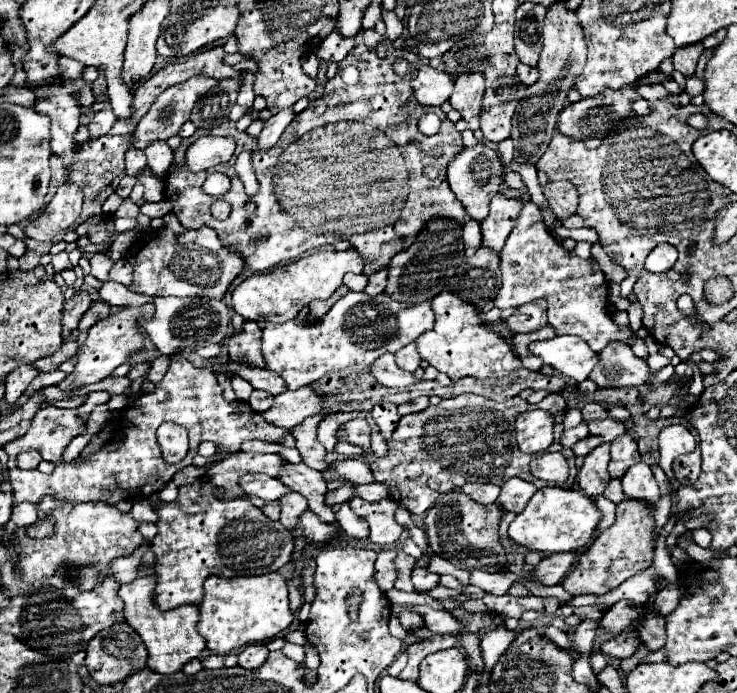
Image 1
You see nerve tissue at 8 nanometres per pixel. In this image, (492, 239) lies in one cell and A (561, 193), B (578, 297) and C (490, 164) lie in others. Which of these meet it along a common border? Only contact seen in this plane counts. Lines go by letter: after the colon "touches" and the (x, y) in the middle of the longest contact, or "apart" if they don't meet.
A: apart
B: touches (510, 228)
C: touches (488, 207)

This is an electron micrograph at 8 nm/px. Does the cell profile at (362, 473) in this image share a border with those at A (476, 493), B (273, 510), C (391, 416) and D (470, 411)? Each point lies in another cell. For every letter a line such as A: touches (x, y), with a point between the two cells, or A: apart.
A: apart
B: apart
C: apart
D: touches (369, 467)

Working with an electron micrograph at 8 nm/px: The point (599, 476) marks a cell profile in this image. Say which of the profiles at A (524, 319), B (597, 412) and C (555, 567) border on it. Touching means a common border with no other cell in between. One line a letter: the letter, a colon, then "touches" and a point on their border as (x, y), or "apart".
A: apart
B: apart
C: apart

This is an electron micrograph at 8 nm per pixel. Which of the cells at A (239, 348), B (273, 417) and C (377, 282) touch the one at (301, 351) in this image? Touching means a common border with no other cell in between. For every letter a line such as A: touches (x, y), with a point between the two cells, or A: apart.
A: touches (261, 350)
B: touches (298, 387)
C: touches (369, 295)

